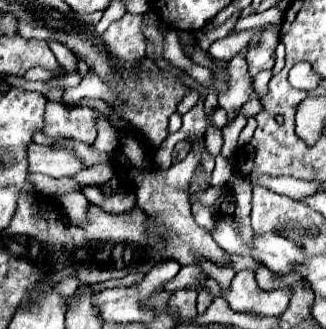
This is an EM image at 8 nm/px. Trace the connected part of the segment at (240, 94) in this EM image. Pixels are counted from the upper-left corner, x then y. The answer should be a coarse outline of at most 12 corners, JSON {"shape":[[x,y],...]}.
{"shape":[[262,27],[226,67],[228,91],[220,93],[228,123],[254,93],[246,53]]}

